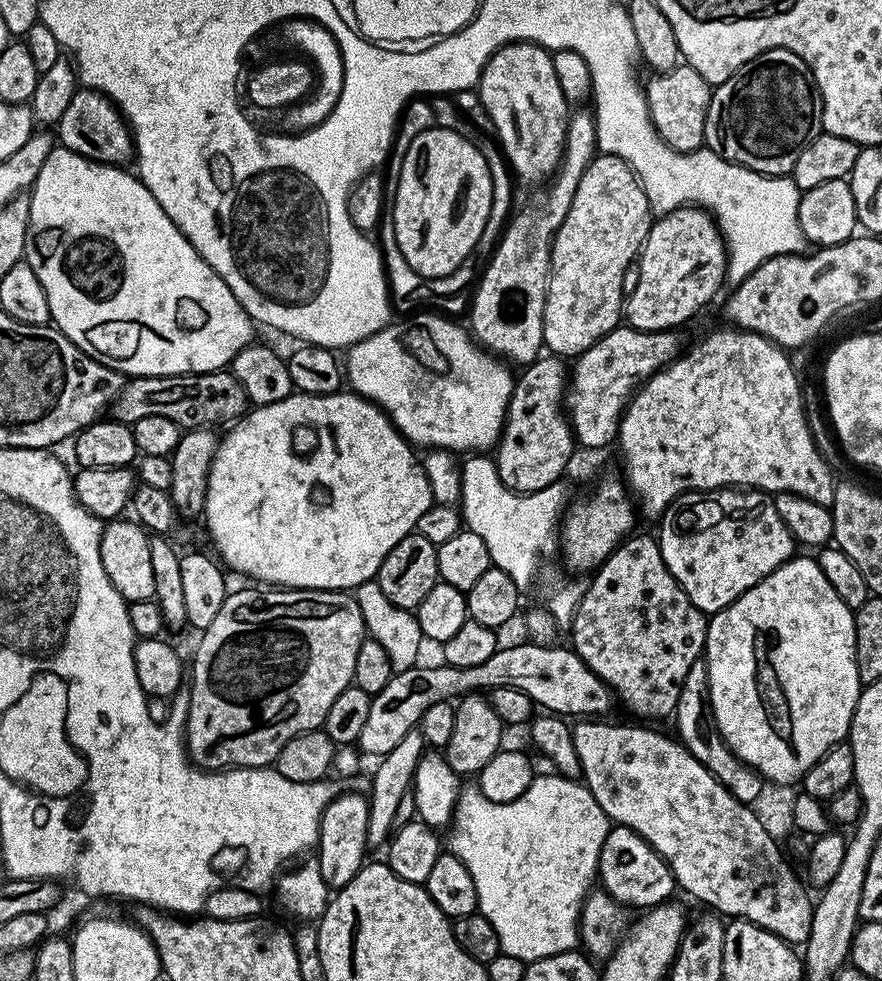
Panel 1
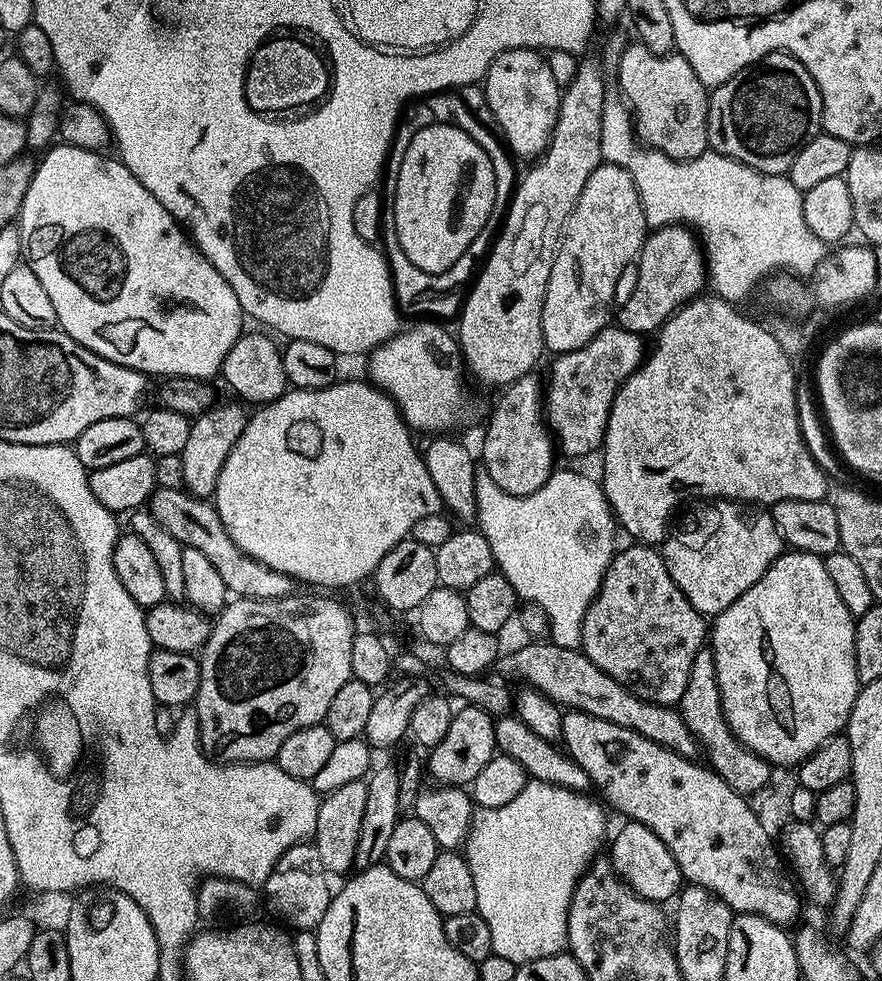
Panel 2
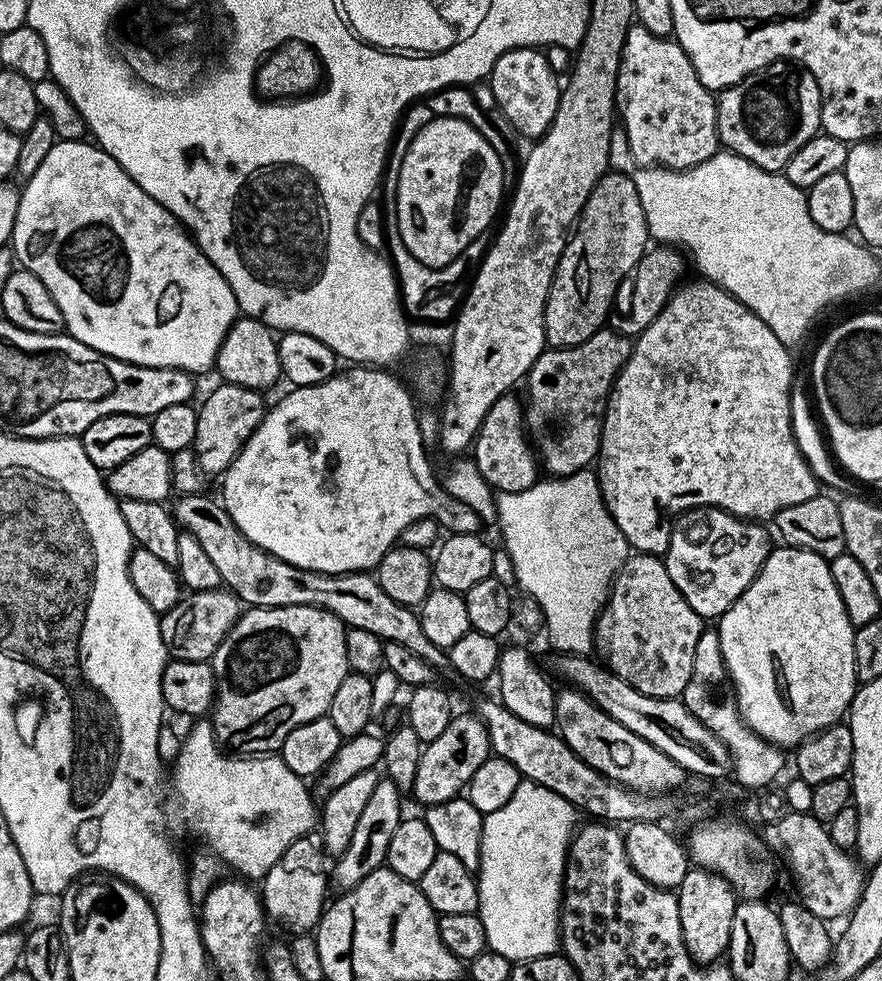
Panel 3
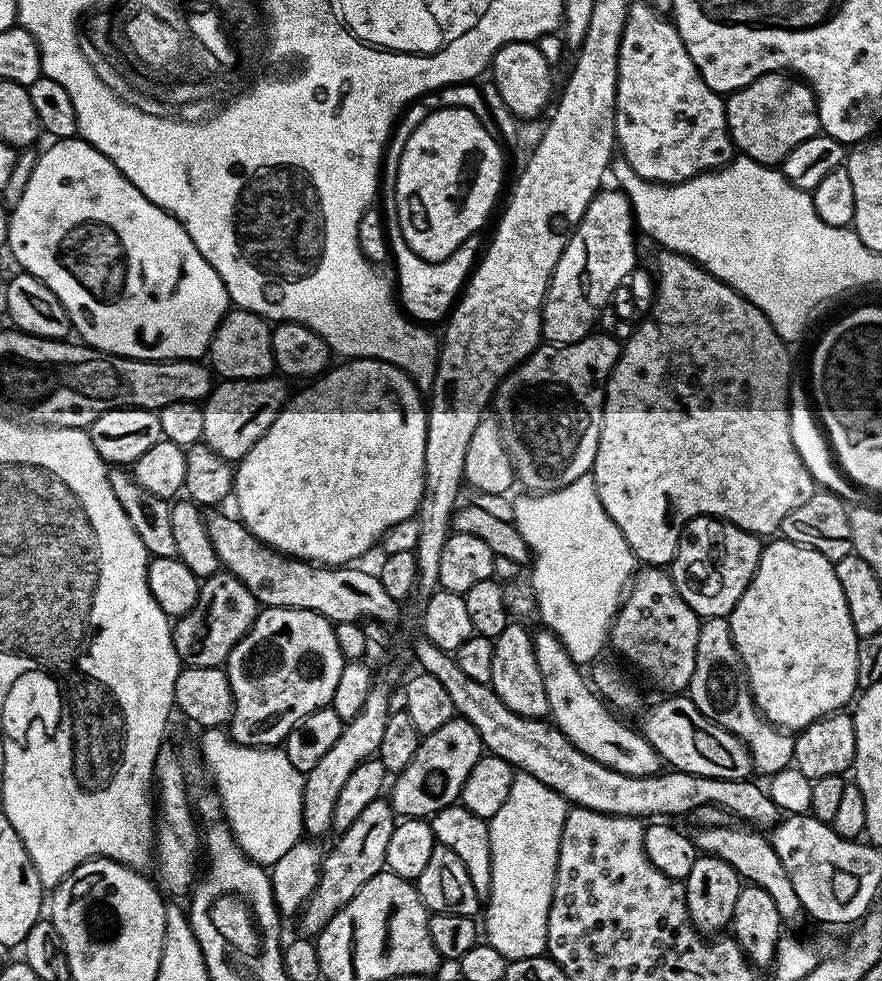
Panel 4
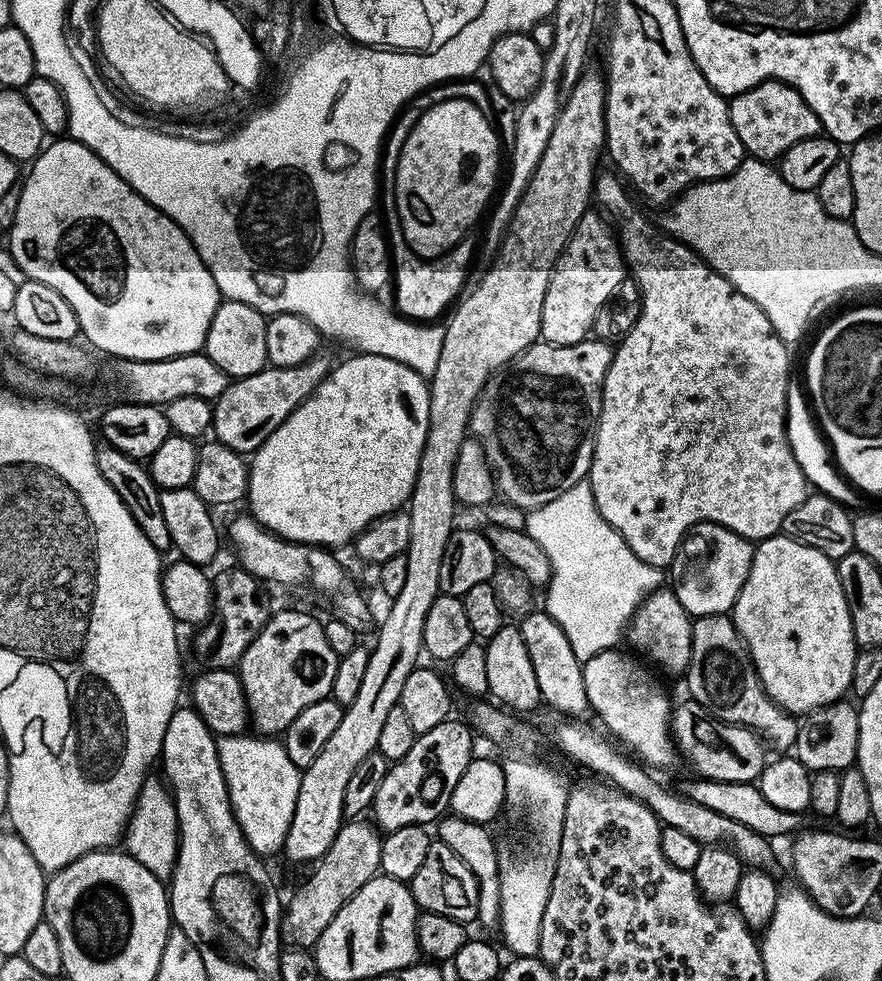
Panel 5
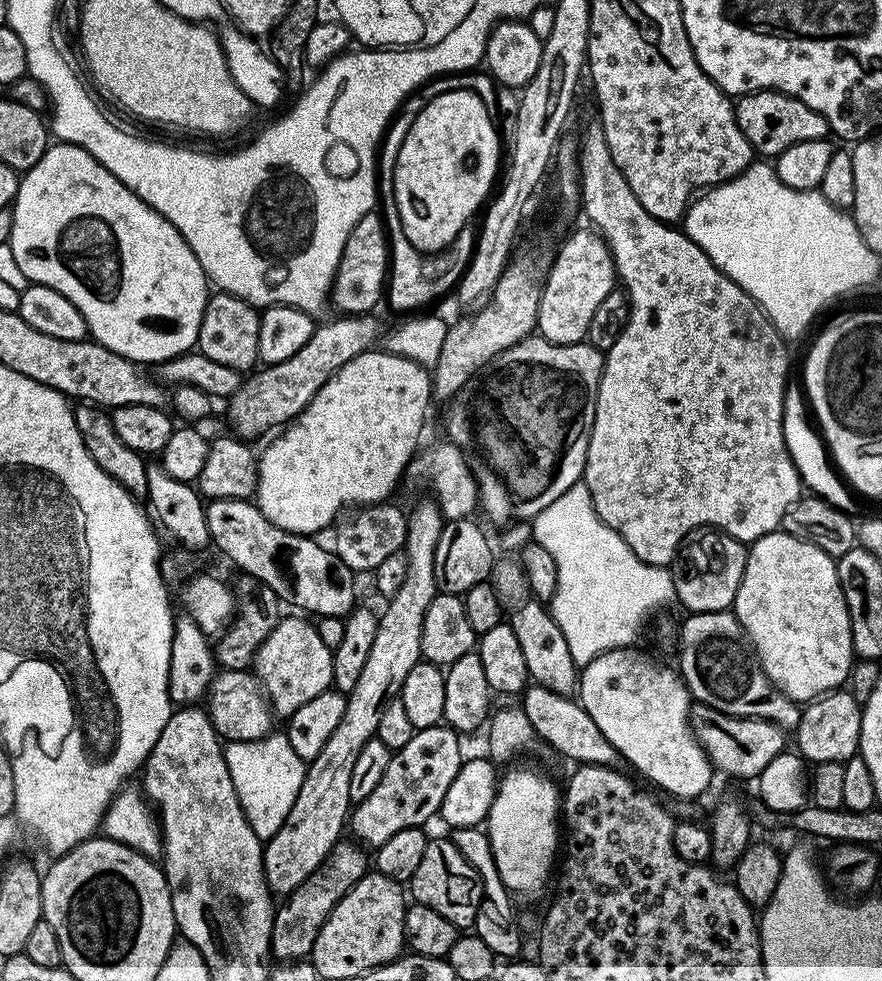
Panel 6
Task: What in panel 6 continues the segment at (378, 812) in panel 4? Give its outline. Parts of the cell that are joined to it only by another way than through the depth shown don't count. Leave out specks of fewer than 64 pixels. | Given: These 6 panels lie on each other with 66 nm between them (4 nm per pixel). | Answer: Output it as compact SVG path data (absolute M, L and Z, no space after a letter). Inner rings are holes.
M344 838L336 843L330 850L330 854L302 886L298 886L283 901L284 904L275 909L272 917L272 933L270 934L270 946L272 955L277 961L302 960L311 957L314 950L314 942L318 942L318 934L330 918L334 906L342 902L344 895L355 886L357 882L370 871L370 856L359 843Z

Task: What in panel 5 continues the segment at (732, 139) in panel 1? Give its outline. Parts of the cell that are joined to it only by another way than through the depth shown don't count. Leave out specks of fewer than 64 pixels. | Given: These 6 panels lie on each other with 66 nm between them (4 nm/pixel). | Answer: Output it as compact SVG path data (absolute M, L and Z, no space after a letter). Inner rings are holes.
M764 80L758 86L731 97L728 100L728 113L734 134L738 134L745 153L765 162L779 161L790 146L822 132L820 120L814 110L806 106L802 94L779 80Z

